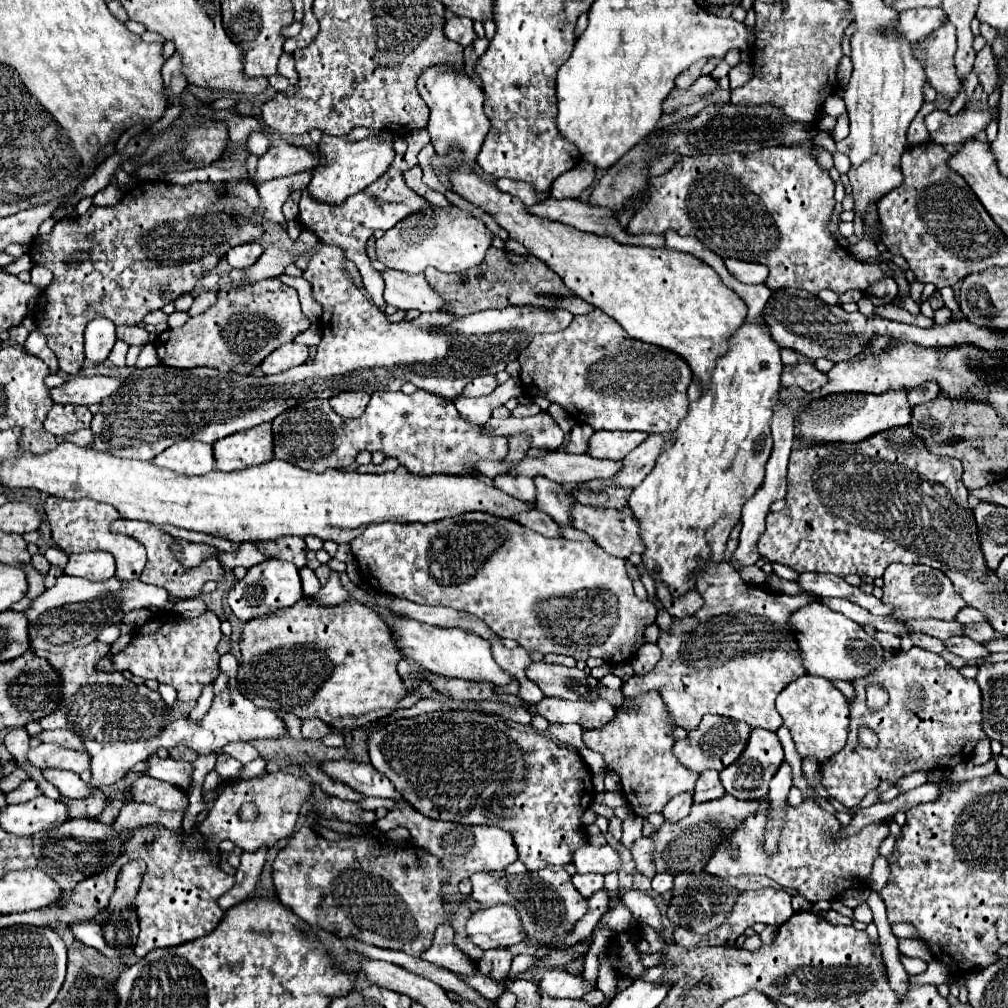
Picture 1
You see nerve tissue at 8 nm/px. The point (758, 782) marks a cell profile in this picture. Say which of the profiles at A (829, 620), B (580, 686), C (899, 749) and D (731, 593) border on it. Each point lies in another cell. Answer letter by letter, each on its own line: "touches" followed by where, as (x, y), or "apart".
A: apart
B: apart
C: apart
D: touches (764, 728)

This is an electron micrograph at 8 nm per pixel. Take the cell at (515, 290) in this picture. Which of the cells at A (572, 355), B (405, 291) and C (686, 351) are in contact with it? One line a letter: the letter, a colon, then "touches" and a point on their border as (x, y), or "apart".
A: touches (585, 314)
B: touches (435, 290)
C: touches (562, 280)

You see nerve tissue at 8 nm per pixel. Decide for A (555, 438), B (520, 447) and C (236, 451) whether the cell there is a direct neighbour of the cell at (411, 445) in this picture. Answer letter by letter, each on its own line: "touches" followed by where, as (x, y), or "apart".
A: touches (492, 434)
B: touches (508, 448)
C: touches (272, 444)

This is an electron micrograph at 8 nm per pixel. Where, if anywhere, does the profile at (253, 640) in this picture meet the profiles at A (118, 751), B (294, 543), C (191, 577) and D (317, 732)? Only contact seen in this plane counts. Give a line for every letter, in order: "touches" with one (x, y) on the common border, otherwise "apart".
A: touches (253, 701)
B: apart
C: apart
D: touches (321, 720)

